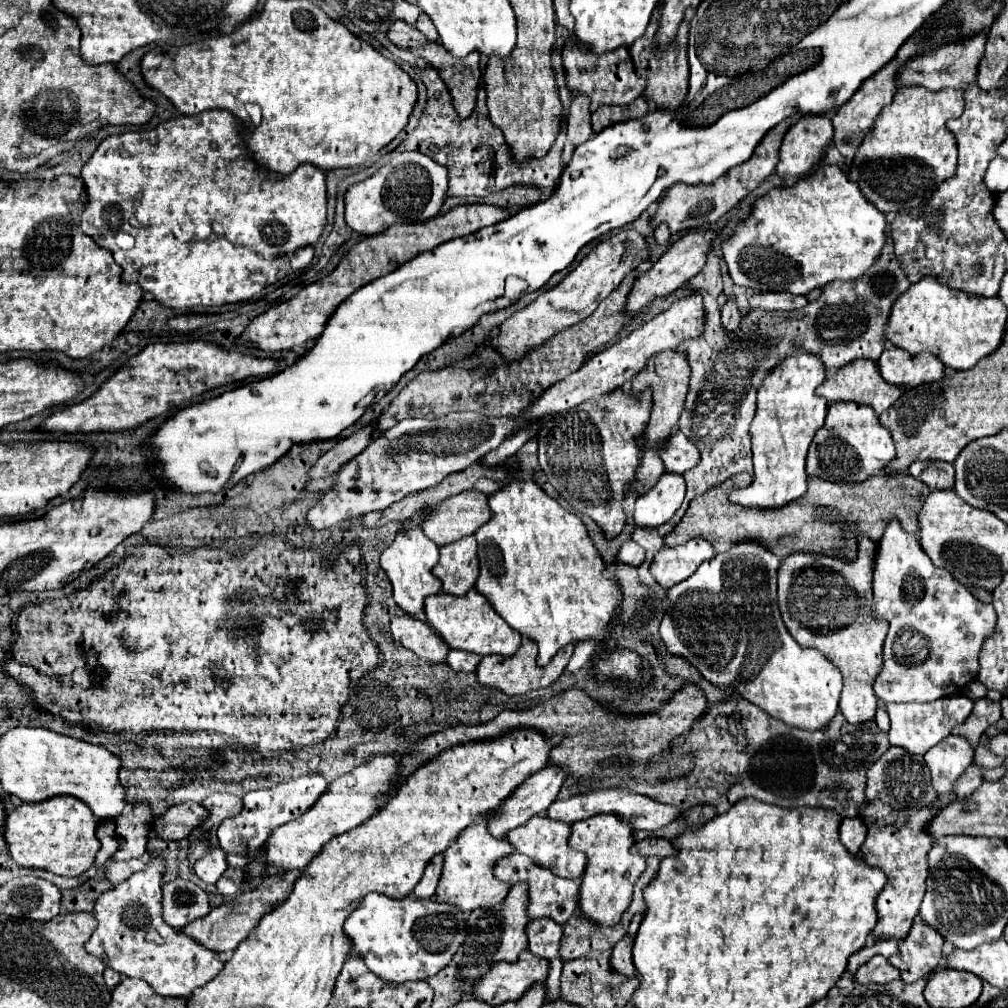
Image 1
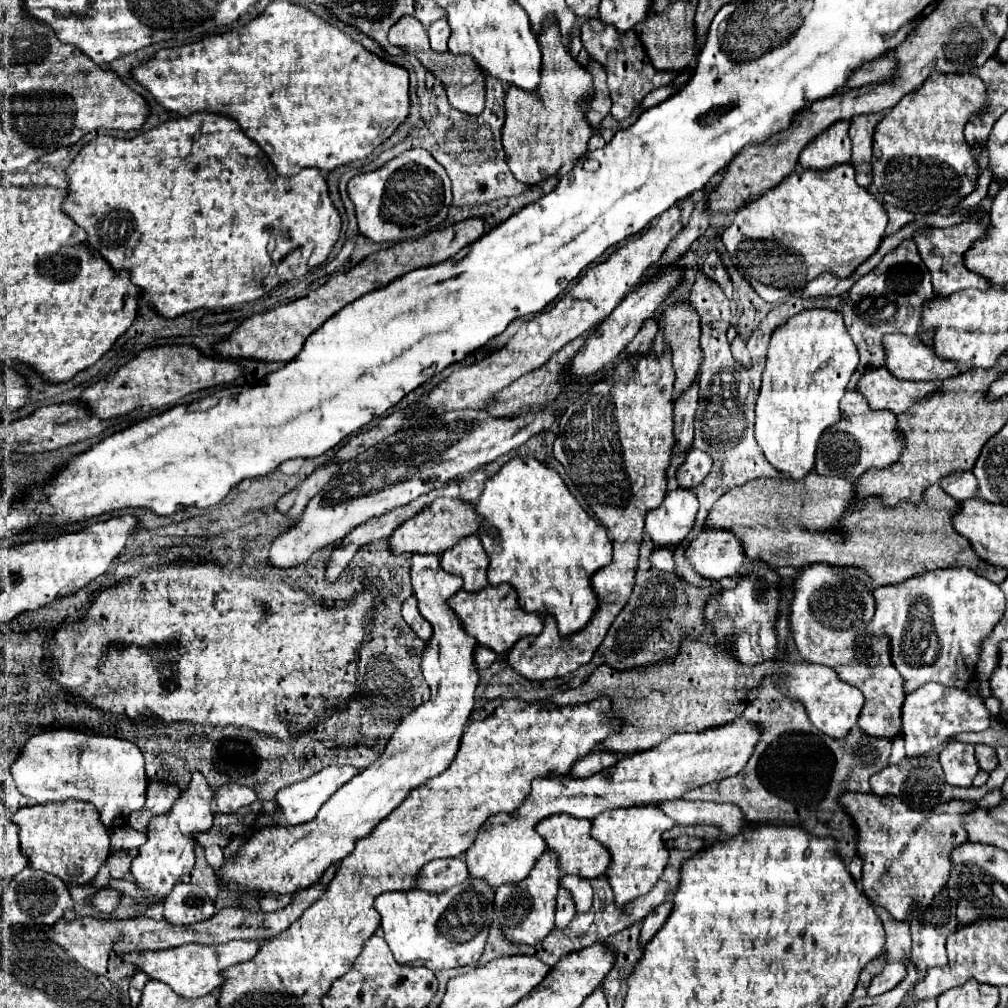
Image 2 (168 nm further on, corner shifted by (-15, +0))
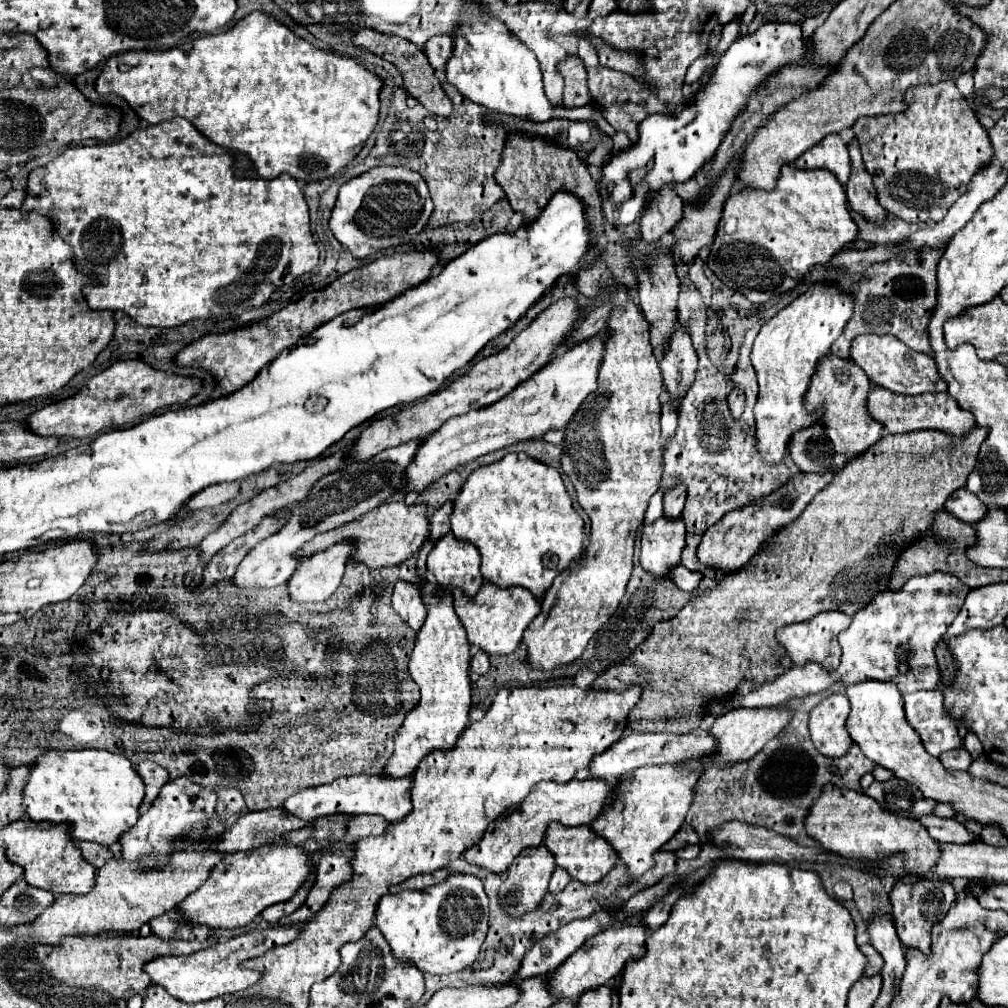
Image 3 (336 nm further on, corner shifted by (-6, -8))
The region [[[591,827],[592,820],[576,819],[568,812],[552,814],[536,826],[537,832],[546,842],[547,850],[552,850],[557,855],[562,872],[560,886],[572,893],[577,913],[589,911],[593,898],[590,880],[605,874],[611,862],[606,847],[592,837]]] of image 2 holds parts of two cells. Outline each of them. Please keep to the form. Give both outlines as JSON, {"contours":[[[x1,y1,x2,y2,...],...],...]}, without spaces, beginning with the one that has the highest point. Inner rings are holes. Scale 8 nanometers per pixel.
{"contours":[[[568,812,552,814,538,823,537,832,546,842,547,850,556,853,562,875,574,874,583,879,595,879,605,874,610,866,611,855,591,834,592,820,576,819]],[[565,874,561,876,560,886,572,893,577,913,589,911,593,898,593,887,591,887,590,880,574,874]]]}

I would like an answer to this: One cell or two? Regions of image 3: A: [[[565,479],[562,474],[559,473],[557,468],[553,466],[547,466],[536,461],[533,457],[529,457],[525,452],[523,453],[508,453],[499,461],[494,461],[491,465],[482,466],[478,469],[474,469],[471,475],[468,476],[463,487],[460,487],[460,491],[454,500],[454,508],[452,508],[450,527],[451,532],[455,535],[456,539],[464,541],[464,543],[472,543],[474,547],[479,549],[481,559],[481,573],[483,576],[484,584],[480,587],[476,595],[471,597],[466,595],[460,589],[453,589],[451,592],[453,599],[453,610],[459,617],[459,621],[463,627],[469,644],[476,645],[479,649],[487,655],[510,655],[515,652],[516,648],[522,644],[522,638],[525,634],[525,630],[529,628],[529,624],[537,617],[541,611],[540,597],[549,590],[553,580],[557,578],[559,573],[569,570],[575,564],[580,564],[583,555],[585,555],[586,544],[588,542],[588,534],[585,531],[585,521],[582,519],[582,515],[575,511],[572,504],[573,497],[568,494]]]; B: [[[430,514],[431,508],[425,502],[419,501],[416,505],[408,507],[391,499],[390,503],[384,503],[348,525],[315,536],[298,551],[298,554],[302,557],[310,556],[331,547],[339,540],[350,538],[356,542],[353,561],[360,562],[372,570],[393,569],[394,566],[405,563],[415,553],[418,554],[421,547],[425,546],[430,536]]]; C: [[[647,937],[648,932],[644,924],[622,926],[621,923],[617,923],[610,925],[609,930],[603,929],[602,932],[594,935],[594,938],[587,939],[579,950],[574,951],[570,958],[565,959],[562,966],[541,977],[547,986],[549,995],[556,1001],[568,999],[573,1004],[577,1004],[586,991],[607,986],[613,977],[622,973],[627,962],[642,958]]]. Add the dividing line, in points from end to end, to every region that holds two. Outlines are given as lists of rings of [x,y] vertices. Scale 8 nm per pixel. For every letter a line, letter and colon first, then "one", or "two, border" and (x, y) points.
A: two, border (484, 582), (490, 582), (502, 588), (515, 585), (522, 586), (539, 599)
B: one
C: one

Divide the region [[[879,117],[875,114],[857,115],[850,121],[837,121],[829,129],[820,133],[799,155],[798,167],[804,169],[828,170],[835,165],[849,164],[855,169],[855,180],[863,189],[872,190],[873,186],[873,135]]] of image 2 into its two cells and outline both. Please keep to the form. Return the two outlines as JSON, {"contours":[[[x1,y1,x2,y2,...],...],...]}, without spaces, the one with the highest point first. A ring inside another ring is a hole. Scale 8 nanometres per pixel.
{"contours":[[[875,114,857,115,849,121,849,136,852,144,851,165,855,169,855,180,863,189,873,186,873,135,879,117]],[[837,121,832,124,800,153,798,167,828,170,835,165,849,164,852,158,849,129,849,121]]]}

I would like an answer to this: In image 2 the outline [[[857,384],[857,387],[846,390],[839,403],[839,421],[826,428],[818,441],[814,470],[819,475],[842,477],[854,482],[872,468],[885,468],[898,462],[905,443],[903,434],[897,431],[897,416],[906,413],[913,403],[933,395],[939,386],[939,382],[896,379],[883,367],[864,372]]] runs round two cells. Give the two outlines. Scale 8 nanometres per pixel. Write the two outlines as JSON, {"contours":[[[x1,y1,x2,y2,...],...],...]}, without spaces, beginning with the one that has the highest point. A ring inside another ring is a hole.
{"contours":[[[883,367,864,372,857,384,858,392,868,400,871,409,892,411,896,416,906,413,913,403,933,395,939,386,939,382,896,379]],[[857,387,846,390,839,403,841,418,824,430,815,453,814,470,819,475,855,481,872,468,885,468,898,462,904,449,903,434,897,431,897,416,892,411,874,410]]]}

